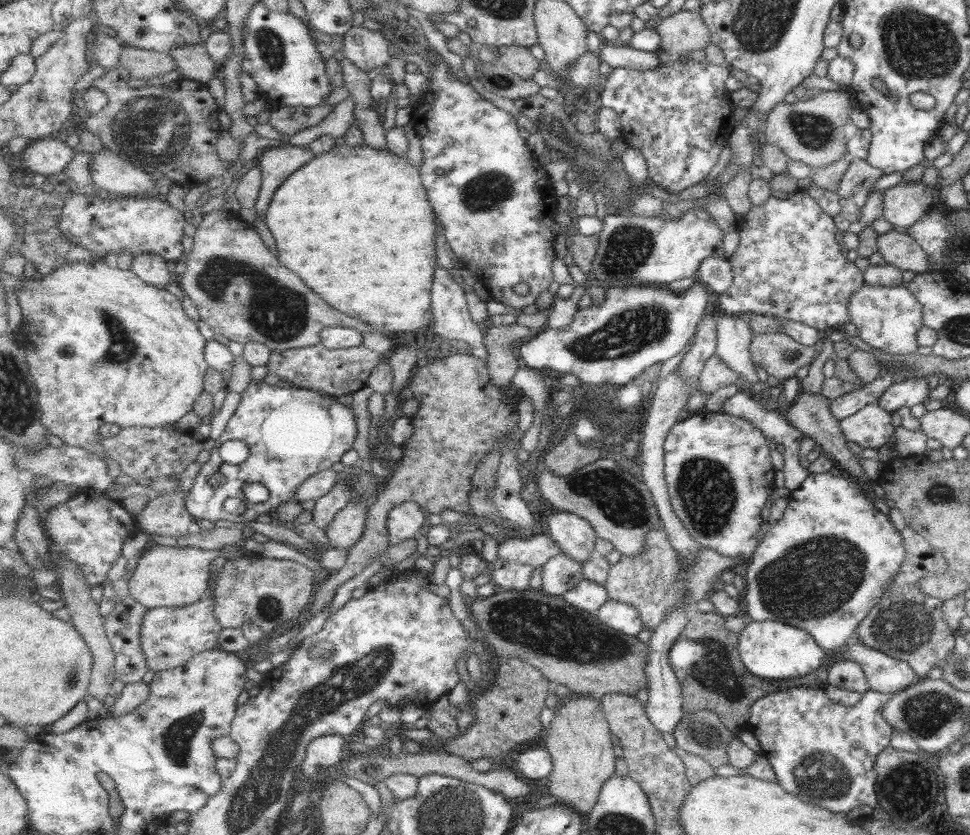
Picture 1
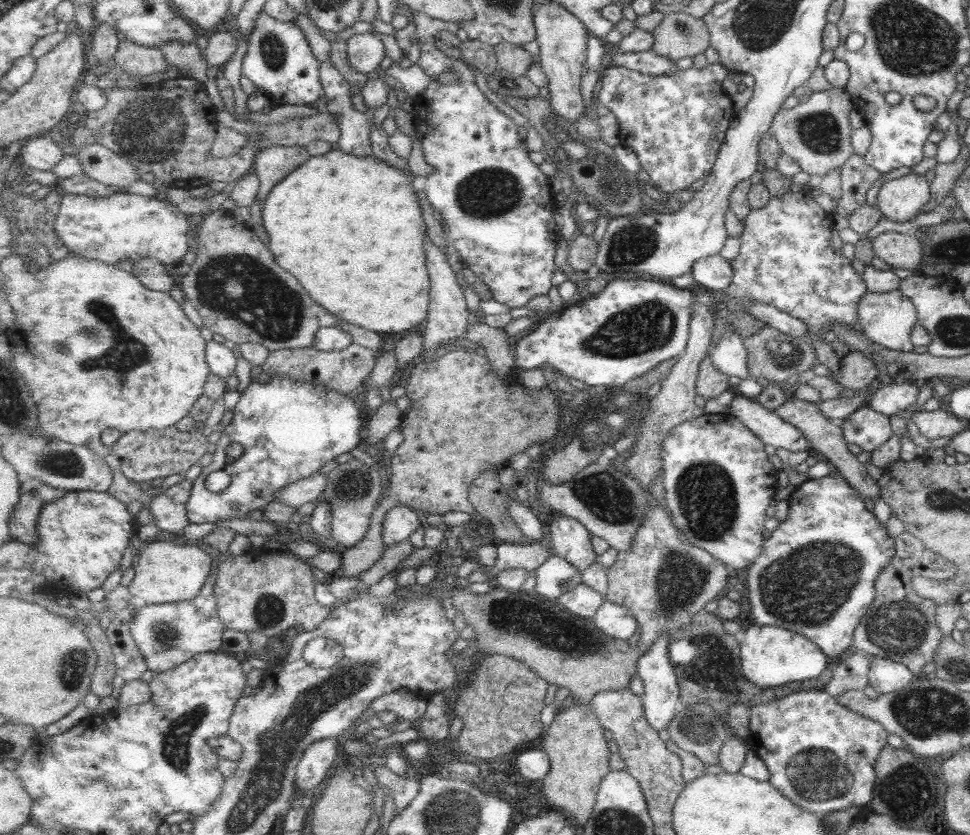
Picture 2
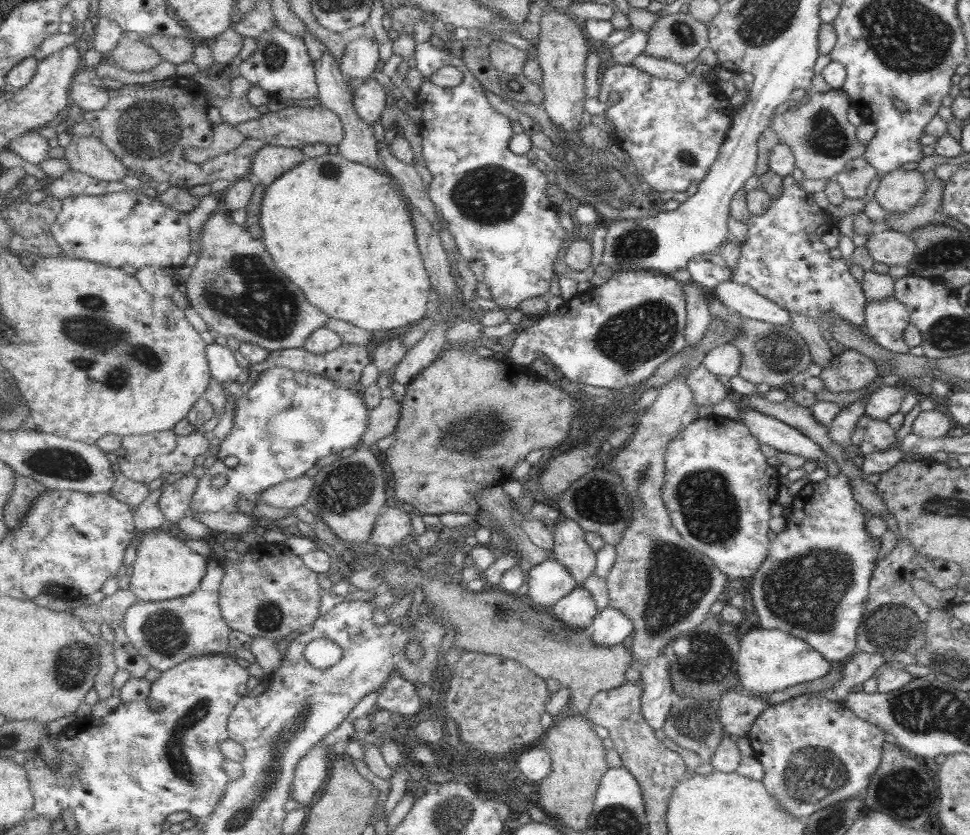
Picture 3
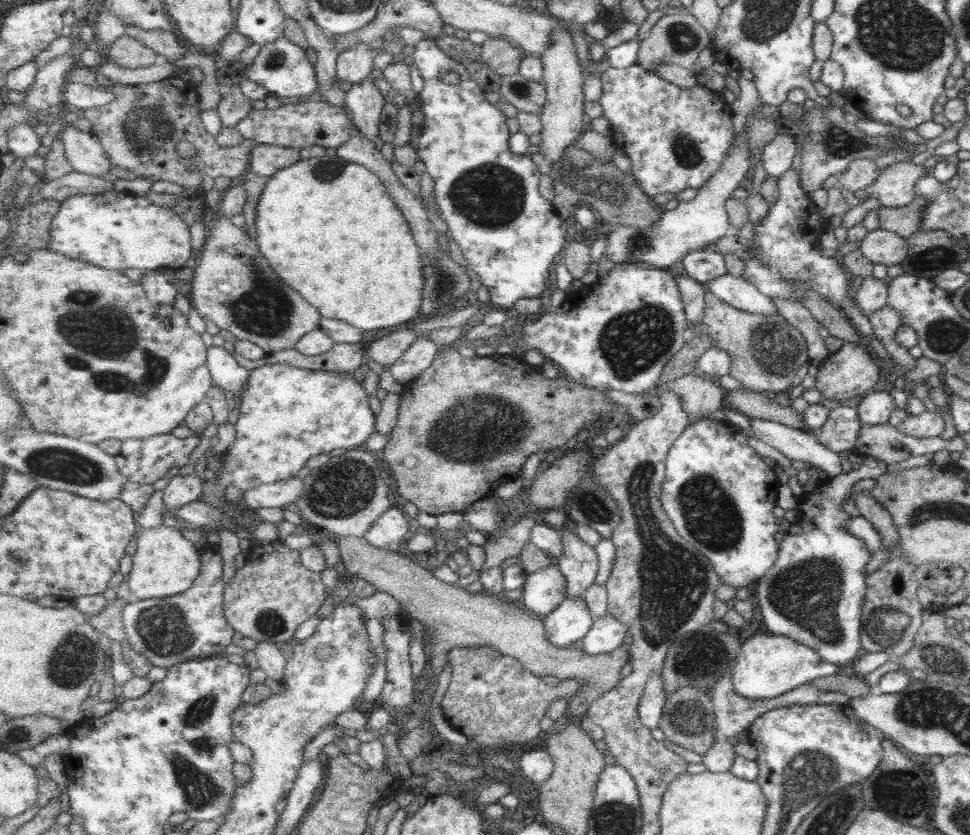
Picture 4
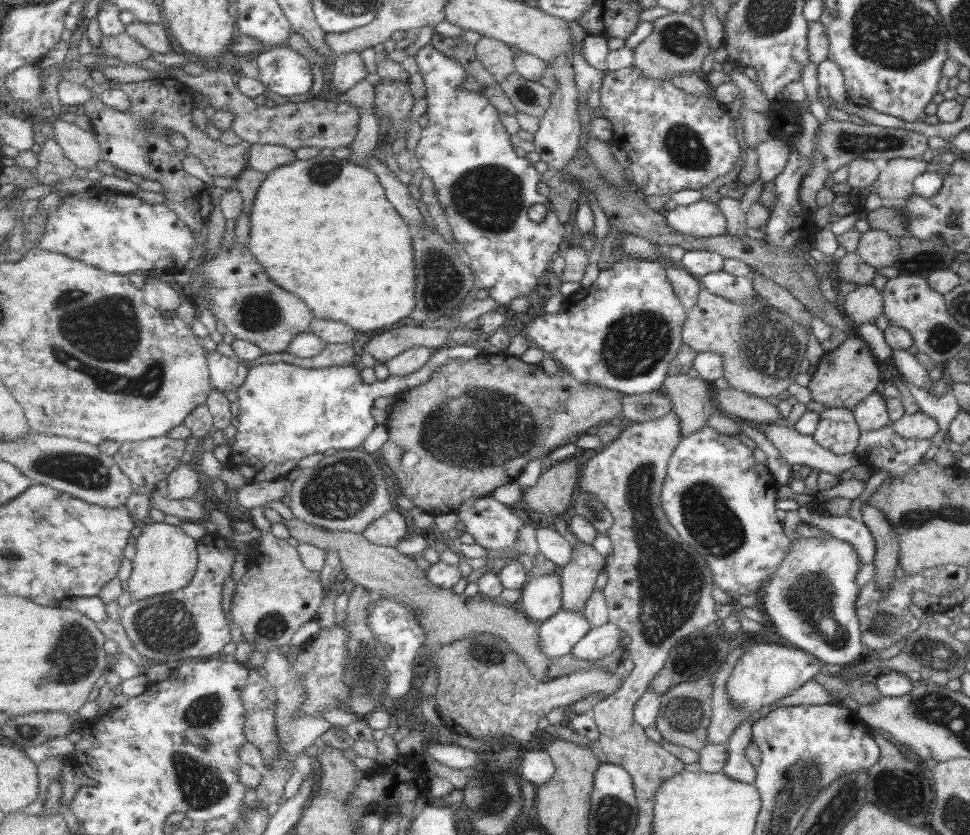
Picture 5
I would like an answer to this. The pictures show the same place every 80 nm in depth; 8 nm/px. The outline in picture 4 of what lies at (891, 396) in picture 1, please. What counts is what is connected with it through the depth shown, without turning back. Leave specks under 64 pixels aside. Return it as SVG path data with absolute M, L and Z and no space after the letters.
M884 389L867 392L865 397L857 403L855 409L860 424L883 424L887 422L890 412L895 407L888 389Z

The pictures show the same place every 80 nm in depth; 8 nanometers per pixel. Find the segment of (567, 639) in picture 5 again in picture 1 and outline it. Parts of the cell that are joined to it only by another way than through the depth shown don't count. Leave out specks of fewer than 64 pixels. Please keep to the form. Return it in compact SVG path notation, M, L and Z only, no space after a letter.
M587 579L567 592L564 598L569 604L589 613L598 613L602 606L610 600L606 586Z

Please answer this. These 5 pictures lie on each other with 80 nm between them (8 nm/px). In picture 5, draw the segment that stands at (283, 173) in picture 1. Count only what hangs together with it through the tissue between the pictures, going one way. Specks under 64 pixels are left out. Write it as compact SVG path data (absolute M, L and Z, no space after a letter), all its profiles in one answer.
M253 144L249 152L248 166L268 174L276 168L295 162L297 152L282 145Z

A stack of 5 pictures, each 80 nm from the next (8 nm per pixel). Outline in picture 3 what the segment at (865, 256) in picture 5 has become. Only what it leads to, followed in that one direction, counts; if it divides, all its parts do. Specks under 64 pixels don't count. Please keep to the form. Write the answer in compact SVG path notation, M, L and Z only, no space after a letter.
M887 228L869 233L864 247L874 262L887 266L905 267L915 252L915 243L908 235Z

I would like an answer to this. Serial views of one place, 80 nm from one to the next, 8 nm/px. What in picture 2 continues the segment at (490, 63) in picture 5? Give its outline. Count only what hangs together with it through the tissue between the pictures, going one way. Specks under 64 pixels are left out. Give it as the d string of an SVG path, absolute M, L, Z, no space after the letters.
M499 43L494 45L494 51L497 55L498 67L518 76L527 77L531 67L537 62L537 58L522 45Z

